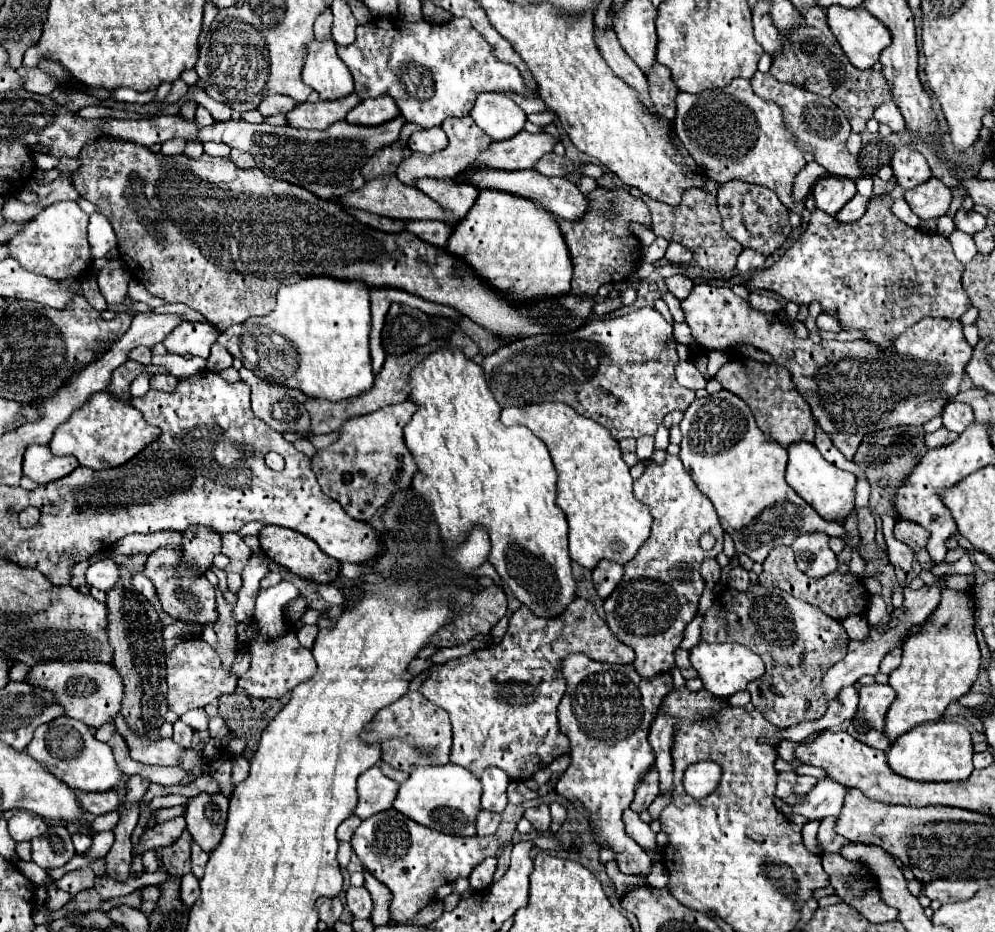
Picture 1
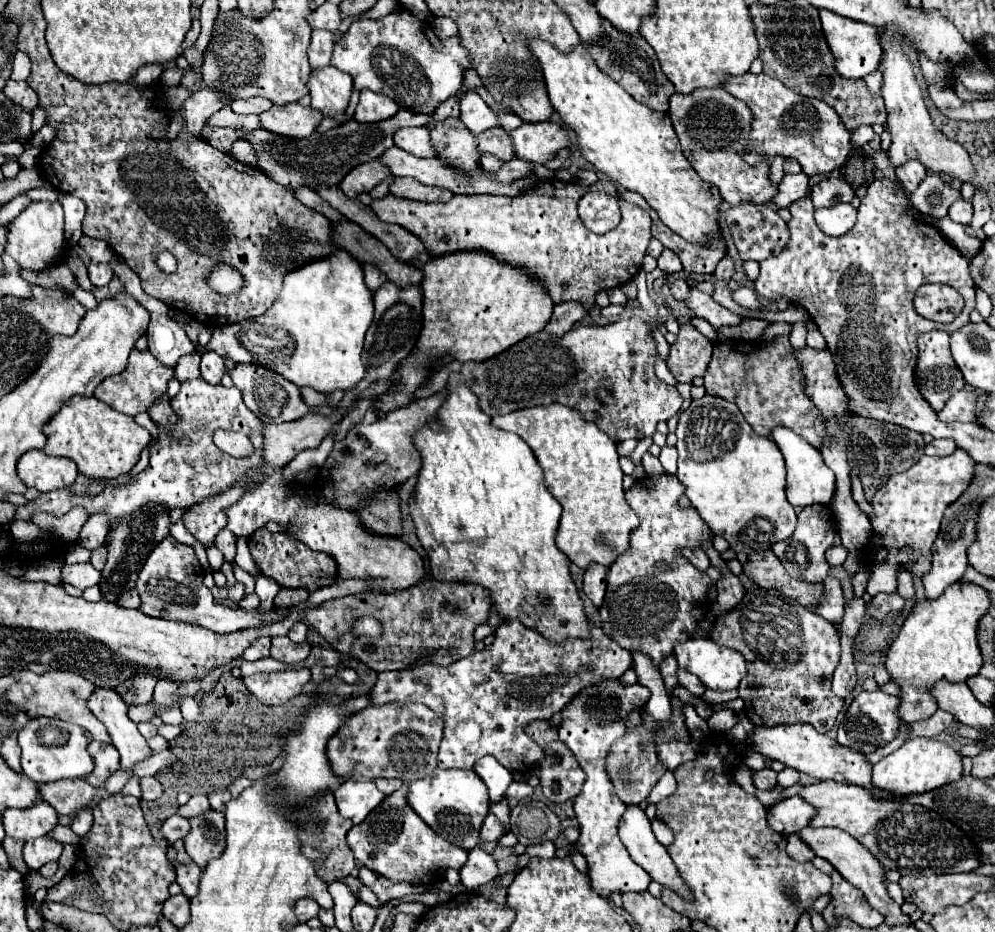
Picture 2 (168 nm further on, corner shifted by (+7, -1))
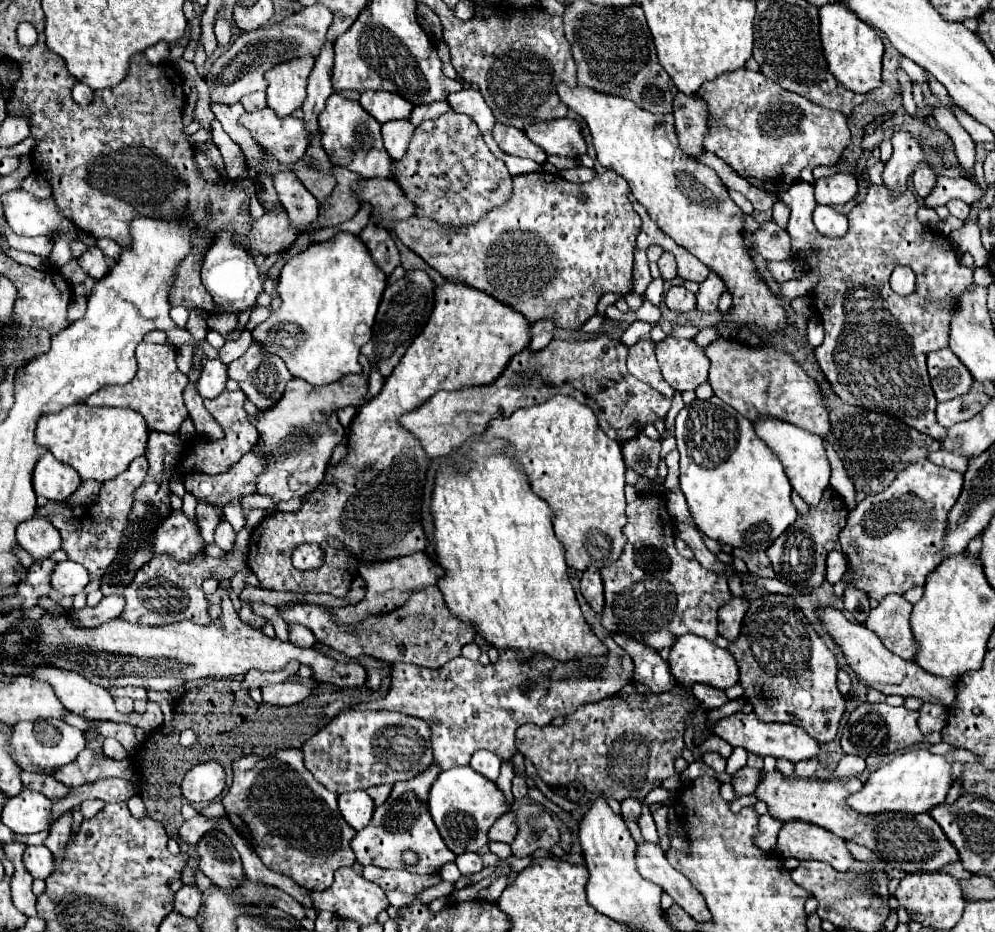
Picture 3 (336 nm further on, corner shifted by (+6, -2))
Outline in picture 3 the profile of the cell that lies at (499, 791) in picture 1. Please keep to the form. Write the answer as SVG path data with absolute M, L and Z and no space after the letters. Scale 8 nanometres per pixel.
M475 751L475 755L471 757L469 763L477 773L481 773L483 777L495 781L499 777L499 767L501 767L501 759L491 753L491 751Z

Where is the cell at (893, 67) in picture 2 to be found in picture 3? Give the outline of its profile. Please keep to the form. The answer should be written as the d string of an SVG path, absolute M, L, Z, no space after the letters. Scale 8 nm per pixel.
M907 131L895 133L891 143L893 143L893 157L885 165L883 185L889 189L891 195L899 195L903 187L907 187L909 175L915 171L919 163L923 163L923 151Z

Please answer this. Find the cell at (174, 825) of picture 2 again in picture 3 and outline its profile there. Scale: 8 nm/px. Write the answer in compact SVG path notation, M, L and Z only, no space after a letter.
M195 815L193 819L189 819L189 821L185 821L183 825L181 825L181 839L185 841L185 843L199 843L199 839L205 835L205 833L209 833L209 831L213 831L213 827L215 827L215 823L211 821L211 819L207 819L207 817L203 817L203 815Z

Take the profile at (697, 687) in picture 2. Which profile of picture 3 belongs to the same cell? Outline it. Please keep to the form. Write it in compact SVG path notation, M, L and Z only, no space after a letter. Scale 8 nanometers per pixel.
M697 685L691 687L691 693L695 695L695 699L705 707L705 709L717 709L729 703L727 695L723 689L715 689L715 687L707 687L707 685Z

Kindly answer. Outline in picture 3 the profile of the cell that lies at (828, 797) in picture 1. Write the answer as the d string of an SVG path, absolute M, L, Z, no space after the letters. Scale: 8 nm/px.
M761 815L759 817L759 831L755 835L755 845L761 851L771 853L775 849L775 839L777 839L781 825L783 823L779 823L779 819L771 819L771 815Z

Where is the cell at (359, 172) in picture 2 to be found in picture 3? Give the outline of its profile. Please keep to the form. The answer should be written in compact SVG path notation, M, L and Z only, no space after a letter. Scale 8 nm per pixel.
M331 167L333 177L337 179L335 189L331 195L319 203L319 227L337 227L343 221L349 221L359 211L359 201L353 193L353 185L361 179L359 175L343 169L343 167Z

